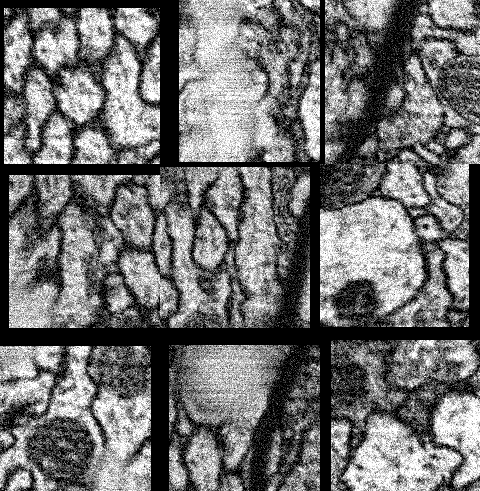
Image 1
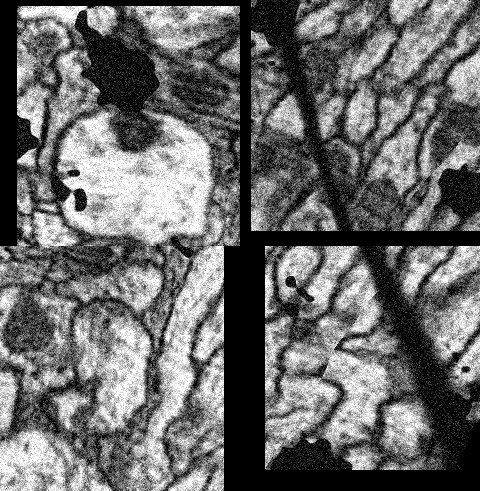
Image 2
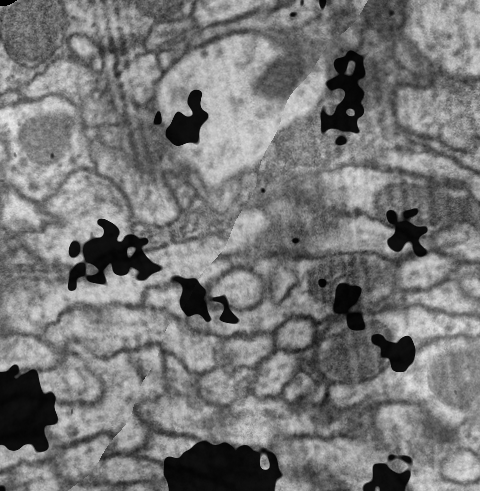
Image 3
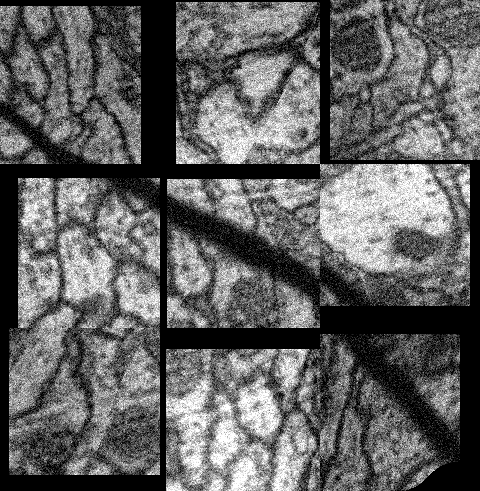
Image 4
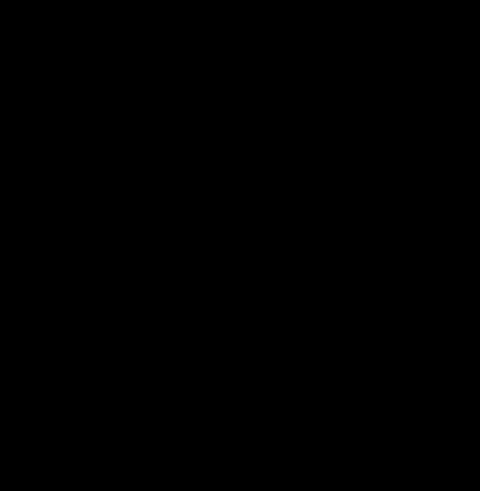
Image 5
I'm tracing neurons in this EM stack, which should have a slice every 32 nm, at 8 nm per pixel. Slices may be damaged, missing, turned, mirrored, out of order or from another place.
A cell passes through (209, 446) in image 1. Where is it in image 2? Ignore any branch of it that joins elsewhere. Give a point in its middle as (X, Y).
(359, 117)

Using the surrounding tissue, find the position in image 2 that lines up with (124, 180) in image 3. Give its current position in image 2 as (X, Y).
(105, 289)

